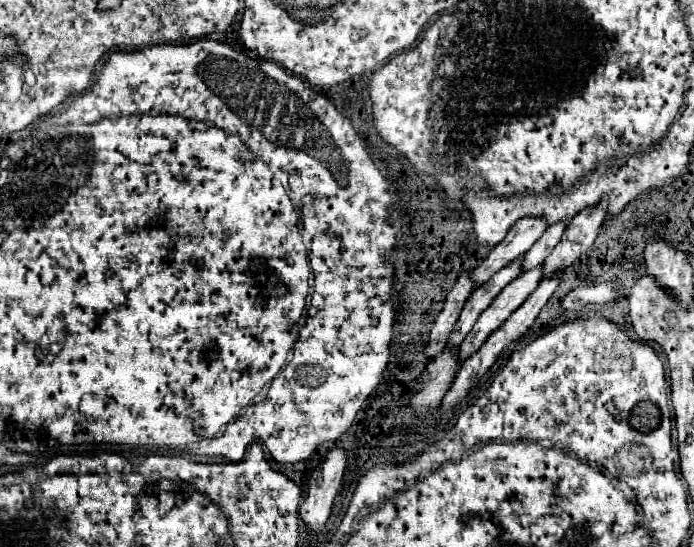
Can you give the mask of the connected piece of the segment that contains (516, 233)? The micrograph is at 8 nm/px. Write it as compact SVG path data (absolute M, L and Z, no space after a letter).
M524 216L520 218L506 234L506 238L496 244L492 248L492 252L488 254L488 258L474 268L472 272L472 280L476 282L476 286L480 286L482 282L490 280L490 276L494 272L498 272L500 268L504 268L506 264L510 264L510 260L522 256L524 252L528 252L528 248L548 230L548 222L544 220L544 216Z

